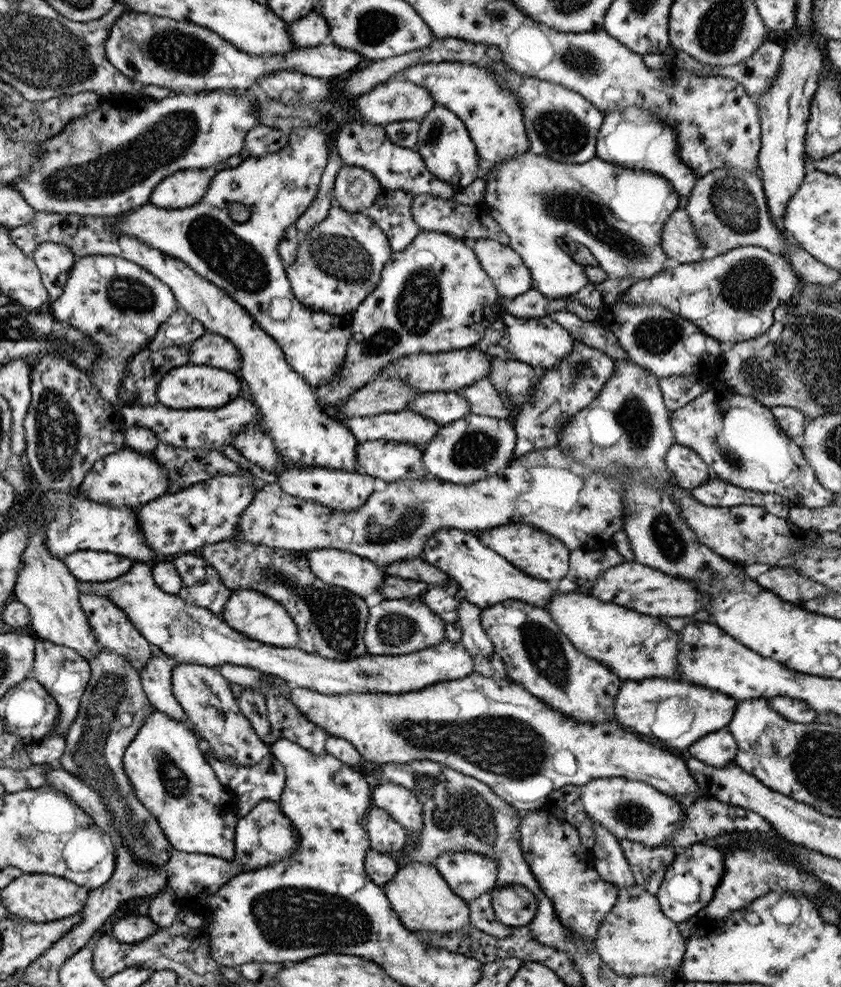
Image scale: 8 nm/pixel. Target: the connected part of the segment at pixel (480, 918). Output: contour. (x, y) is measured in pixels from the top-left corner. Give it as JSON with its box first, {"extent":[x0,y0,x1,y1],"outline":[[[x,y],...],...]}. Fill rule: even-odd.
{"extent":[468,890,510,939],"outline":[[[488,890],[487,893],[468,901],[469,922],[485,934],[491,934],[491,936],[499,939],[507,938],[510,934],[510,927],[501,924],[501,922],[496,922],[493,909],[491,909],[491,893],[492,891]]]}

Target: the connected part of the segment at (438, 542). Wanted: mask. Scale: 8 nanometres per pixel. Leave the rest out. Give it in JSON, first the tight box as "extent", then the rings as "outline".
{"extent":[420,528,555,608],"outline":[[[456,528],[435,529],[424,542],[420,558],[431,566],[447,572],[464,592],[465,600],[476,607],[499,603],[505,599],[517,599],[535,607],[546,608],[551,593],[555,591],[552,582],[541,581],[521,572],[496,552],[485,547],[477,537]]]}

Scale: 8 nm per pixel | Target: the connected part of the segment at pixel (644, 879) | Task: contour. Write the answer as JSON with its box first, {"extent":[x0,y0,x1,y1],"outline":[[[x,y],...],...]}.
{"extent":[617,838,681,896],"outline":[[[620,838],[617,842],[629,864],[634,884],[654,896],[663,881],[664,871],[674,862],[675,855],[681,849],[667,844],[642,846]]]}

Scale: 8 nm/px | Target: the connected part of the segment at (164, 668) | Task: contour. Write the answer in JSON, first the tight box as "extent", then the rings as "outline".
{"extent":[140,646,192,729],"outline":[[[151,646],[151,650],[151,655],[140,672],[140,683],[149,704],[192,729],[191,722],[187,720],[181,705],[171,692],[171,668],[178,665],[177,661],[163,654],[155,646]]]}

